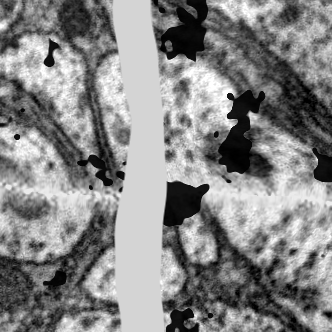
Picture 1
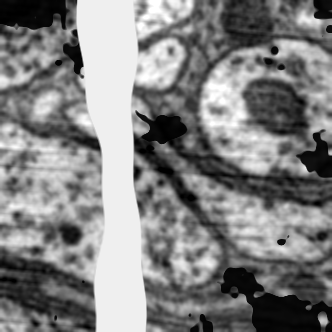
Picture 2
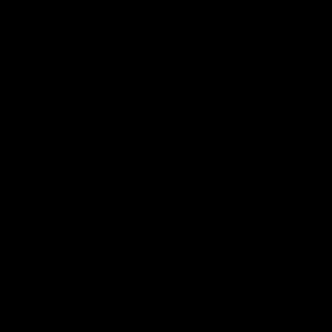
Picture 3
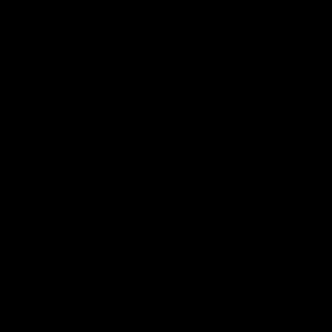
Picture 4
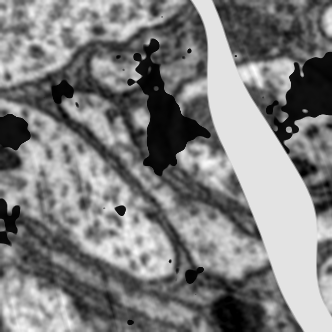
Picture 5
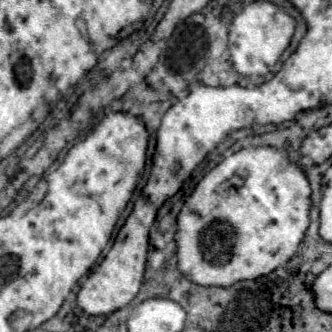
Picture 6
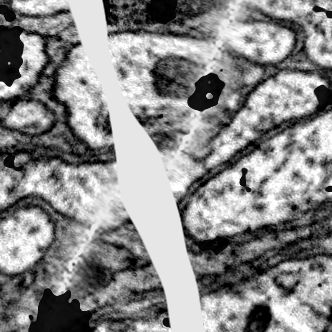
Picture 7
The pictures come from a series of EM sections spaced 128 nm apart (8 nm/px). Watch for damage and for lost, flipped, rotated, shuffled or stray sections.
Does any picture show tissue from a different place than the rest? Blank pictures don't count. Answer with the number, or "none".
none

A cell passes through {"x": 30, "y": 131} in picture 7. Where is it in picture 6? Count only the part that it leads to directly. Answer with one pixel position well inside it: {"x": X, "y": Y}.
{"x": 318, "y": 147}

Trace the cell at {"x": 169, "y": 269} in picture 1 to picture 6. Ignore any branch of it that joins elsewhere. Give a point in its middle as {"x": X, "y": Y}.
{"x": 157, "y": 321}

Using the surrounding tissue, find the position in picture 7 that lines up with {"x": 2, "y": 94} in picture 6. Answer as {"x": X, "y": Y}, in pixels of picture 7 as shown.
{"x": 276, "y": 323}

